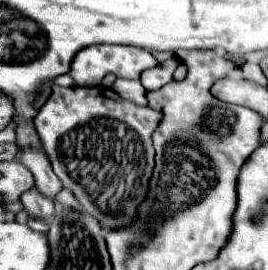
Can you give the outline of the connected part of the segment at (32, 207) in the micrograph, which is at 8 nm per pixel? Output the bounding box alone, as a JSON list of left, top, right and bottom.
[21,187,55,221]

